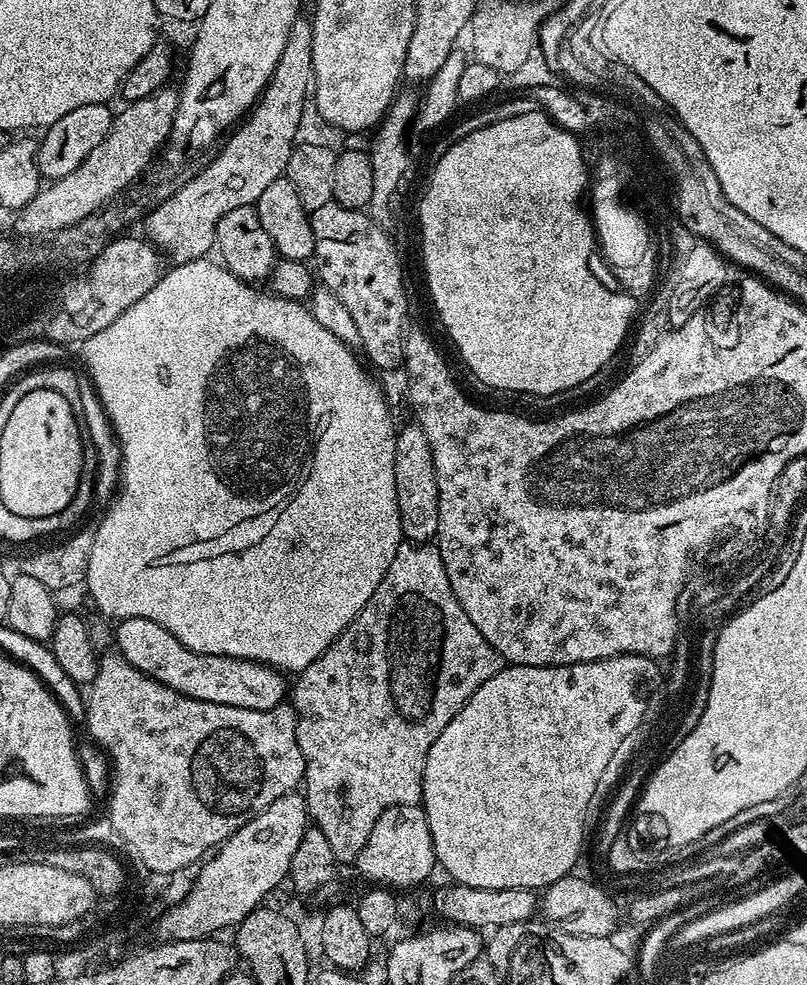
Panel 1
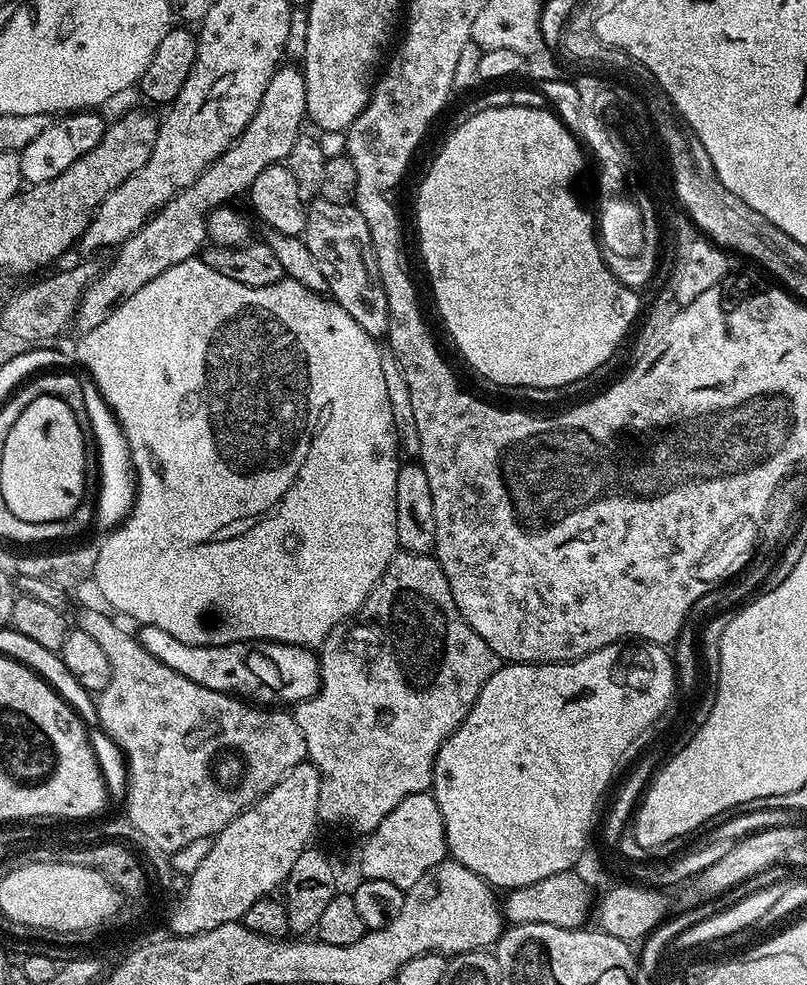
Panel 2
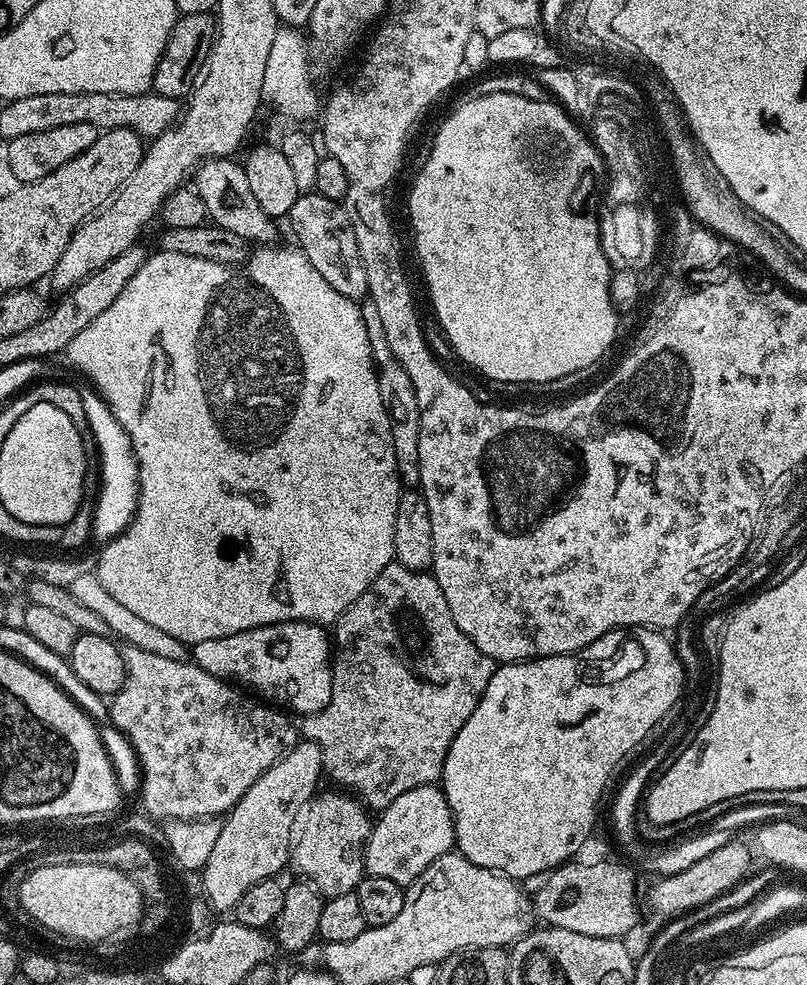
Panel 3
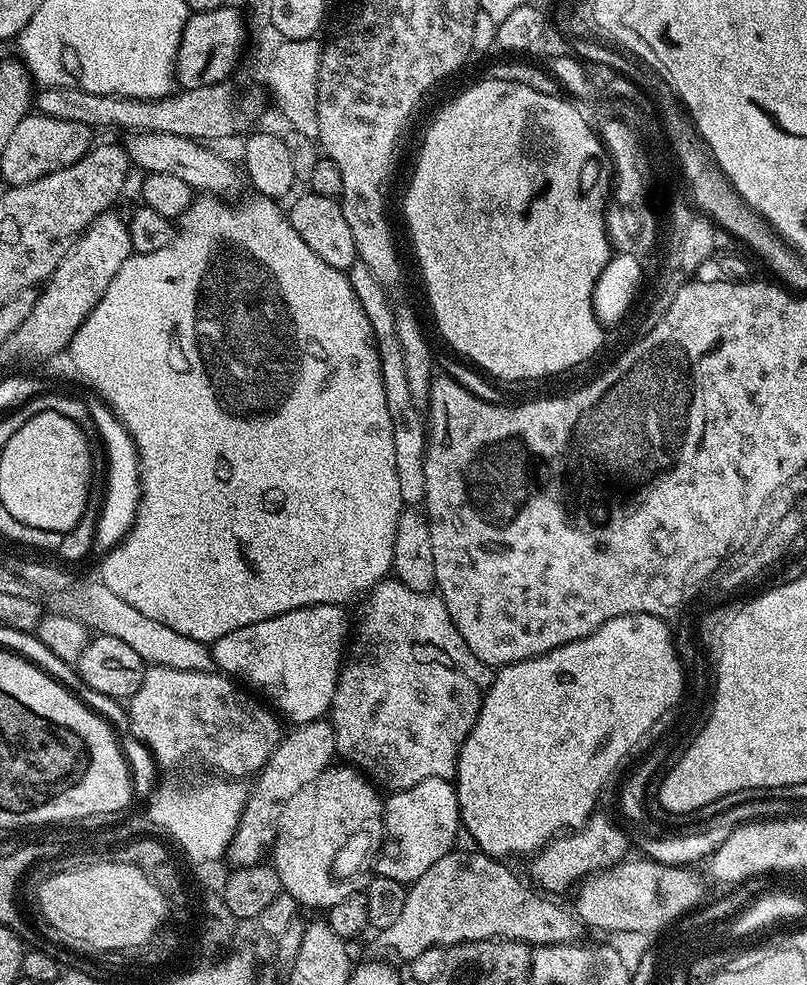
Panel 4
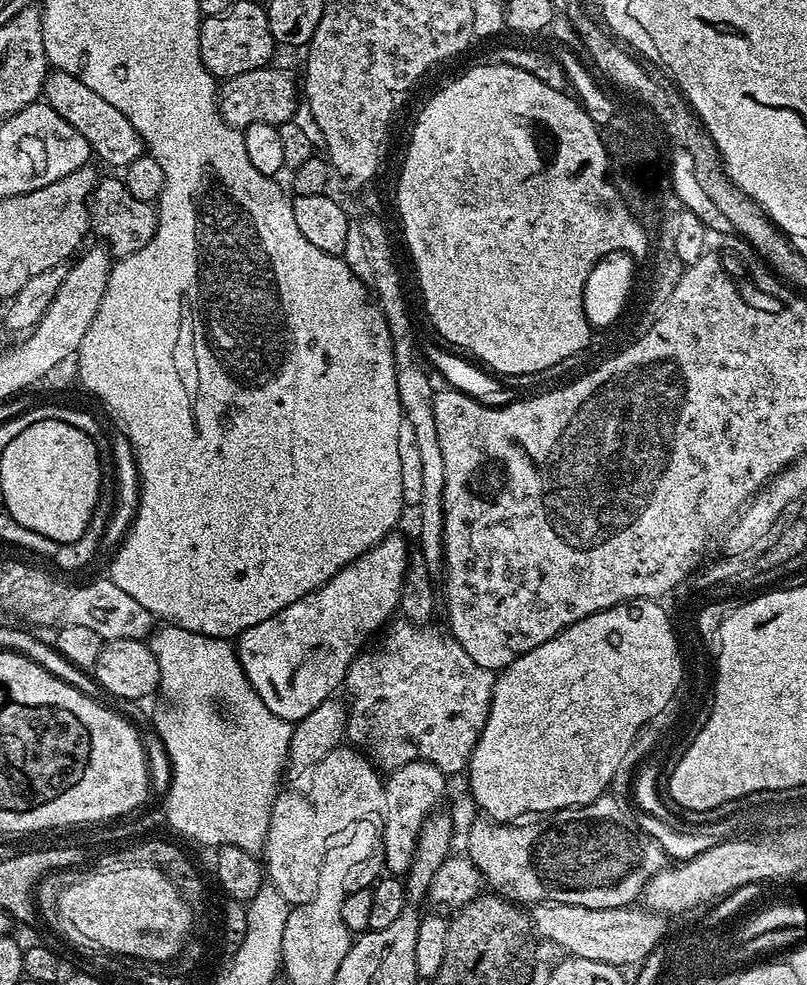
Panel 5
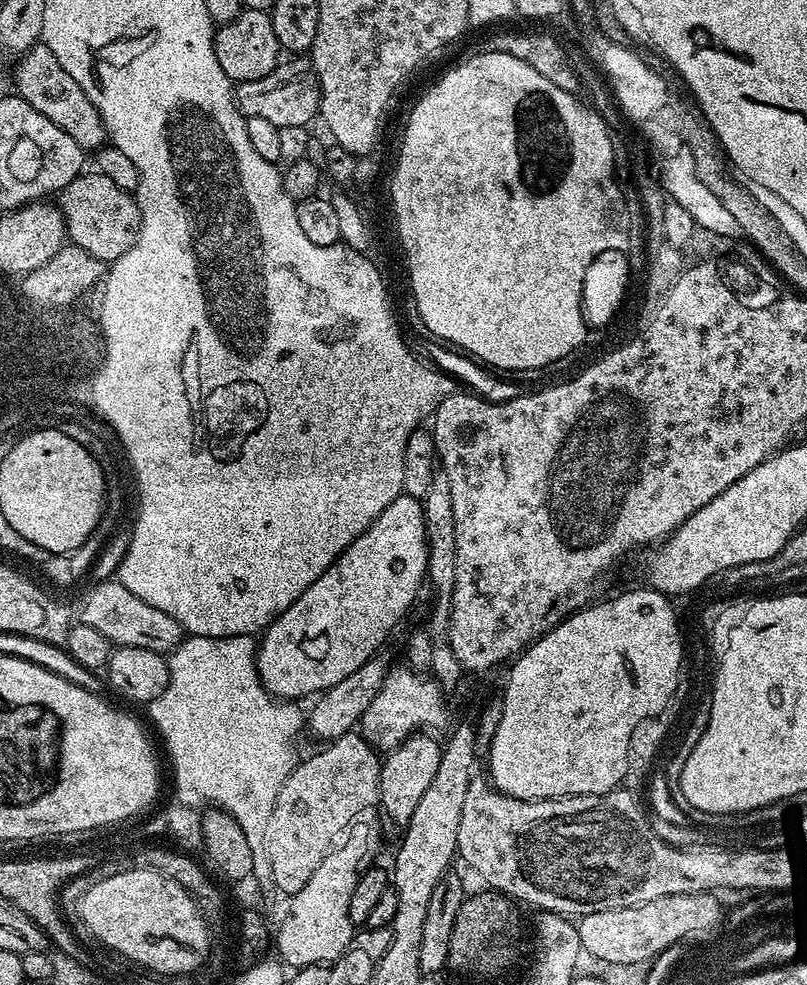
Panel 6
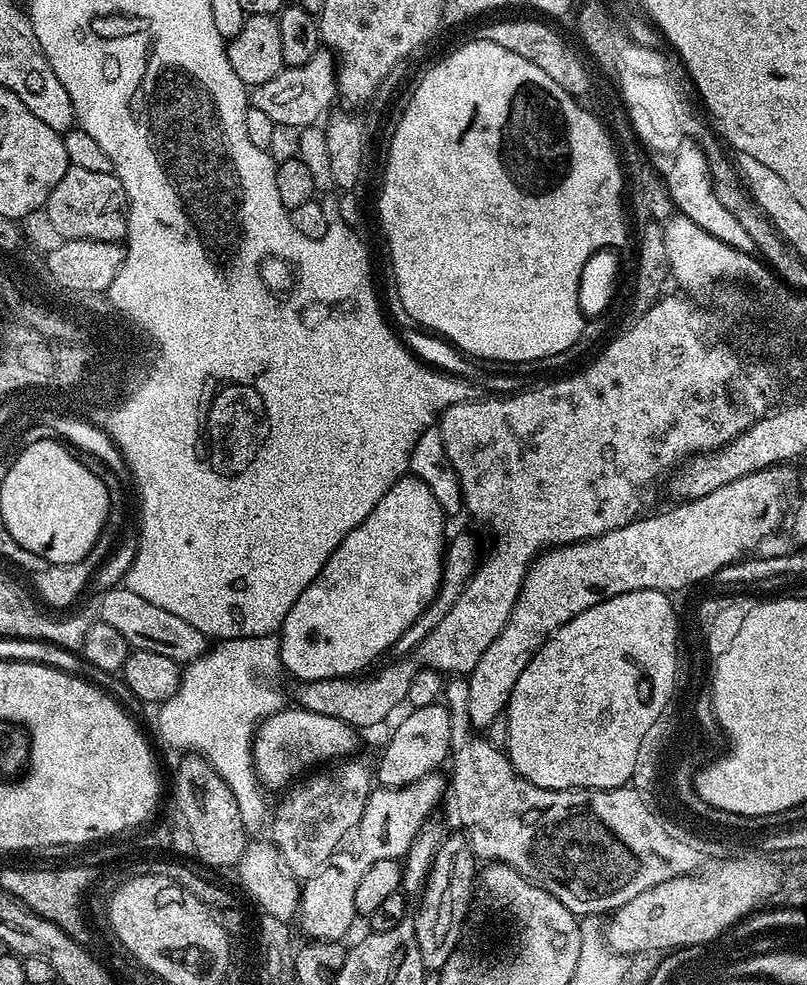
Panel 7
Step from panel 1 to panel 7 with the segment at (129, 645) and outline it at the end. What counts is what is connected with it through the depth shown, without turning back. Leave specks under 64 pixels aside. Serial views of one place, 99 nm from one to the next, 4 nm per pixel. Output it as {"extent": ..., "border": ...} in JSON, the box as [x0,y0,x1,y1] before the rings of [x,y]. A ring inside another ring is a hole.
{"extent":[278,474,446,682],"border":[[[405,474],[396,480],[394,486],[390,486],[390,490],[386,490],[386,494],[382,494],[378,506],[374,506],[374,510],[370,510],[368,517],[358,526],[354,526],[354,530],[350,530],[350,534],[346,534],[346,538],[342,538],[342,542],[334,550],[334,554],[330,554],[326,566],[322,566],[318,578],[314,578],[314,582],[310,582],[310,586],[306,586],[306,590],[302,590],[298,602],[294,602],[294,606],[290,606],[278,633],[280,637],[278,660],[281,665],[284,663],[285,670],[290,675],[297,676],[295,679],[300,682],[332,680],[336,676],[352,678],[363,673],[367,669],[364,668],[367,664],[375,665],[377,663],[375,660],[387,648],[388,651],[395,649],[398,638],[402,638],[402,634],[428,609],[428,604],[436,597],[436,591],[440,588],[440,570],[444,566],[444,549],[446,547],[444,520],[446,521],[446,514],[438,506],[438,498],[434,498],[434,494],[430,494],[430,486],[426,486],[426,482],[422,482],[417,476],[411,474]]]}

